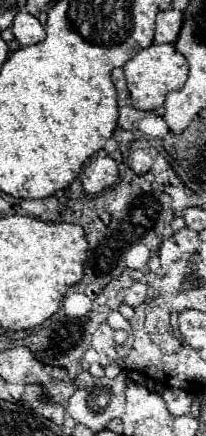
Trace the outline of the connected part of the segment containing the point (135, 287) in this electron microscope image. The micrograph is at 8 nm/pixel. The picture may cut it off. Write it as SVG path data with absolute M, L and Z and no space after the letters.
M136 281L136 283L132 283L132 285L128 287L128 291L126 291L124 303L130 305L130 307L140 305L140 303L144 301L144 297L146 297L146 289L148 289L148 285L146 285L144 281Z

